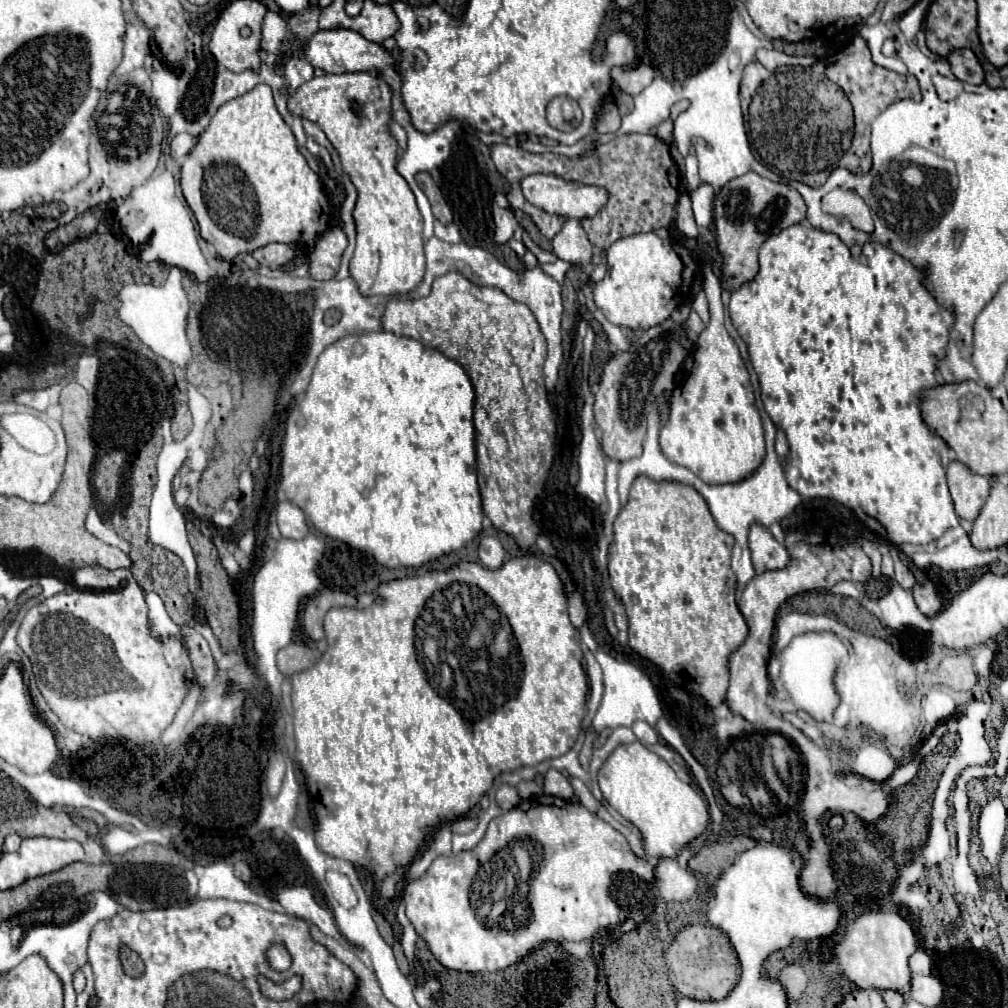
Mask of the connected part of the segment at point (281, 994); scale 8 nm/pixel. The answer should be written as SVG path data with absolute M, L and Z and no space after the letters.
M292 976L290 980L286 980L284 984L278 986L278 1000L290 1000L296 992L300 992L300 988L302 988L302 978Z

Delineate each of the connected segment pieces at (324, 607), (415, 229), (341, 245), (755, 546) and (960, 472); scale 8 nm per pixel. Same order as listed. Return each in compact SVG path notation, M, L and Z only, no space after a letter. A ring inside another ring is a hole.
M320 592L314 596L306 608L304 608L304 630L312 640L322 640L324 638L324 626L322 620L326 612L334 606L356 606L356 598L348 592Z
M344 72L344 74L322 74L312 78L310 82L302 84L292 98L288 100L288 108L296 112L298 116L304 116L312 122L316 122L328 136L328 140L334 144L334 148L340 154L342 166L346 174L352 178L352 184L358 190L358 202L354 208L354 220L356 220L356 250L354 258L350 262L350 274L354 282L360 288L362 296L398 296L398 294L410 294L414 288L420 286L424 278L424 242L422 242L422 216L416 206L416 198L412 190L408 188L406 180L396 172L396 140L390 136L388 130L388 100L392 98L392 92L388 92L386 84L380 84L376 80L378 76L372 76L370 72ZM352 102L358 102L362 106L362 116L356 116L352 110Z
M332 228L322 234L310 254L310 276L314 280L332 280L340 268L348 238L342 228Z
M752 524L748 534L748 546L752 552L752 562L756 568L756 574L766 570L780 570L788 566L788 550L776 542L776 538L770 534L766 526Z
M950 462L948 486L956 506L956 514L964 520L974 520L990 494L990 480L980 474L972 474L964 464Z

